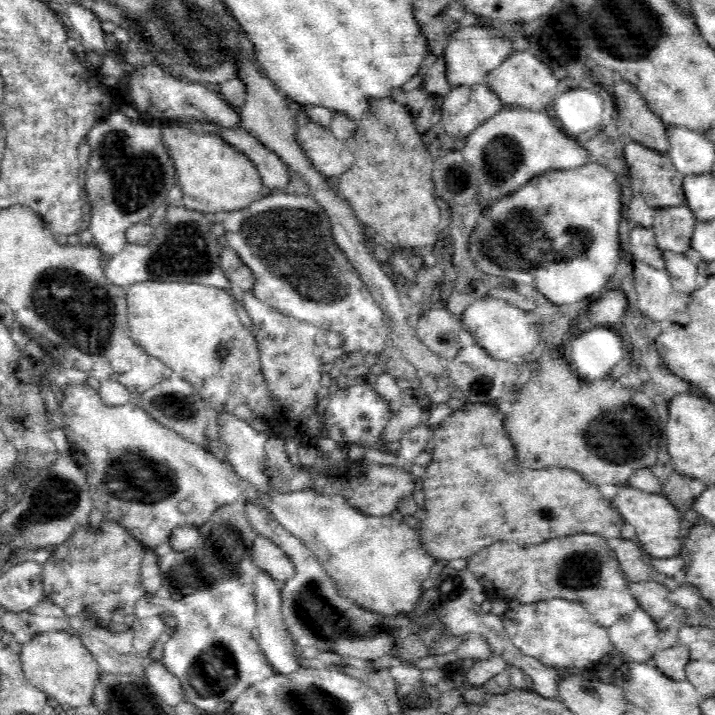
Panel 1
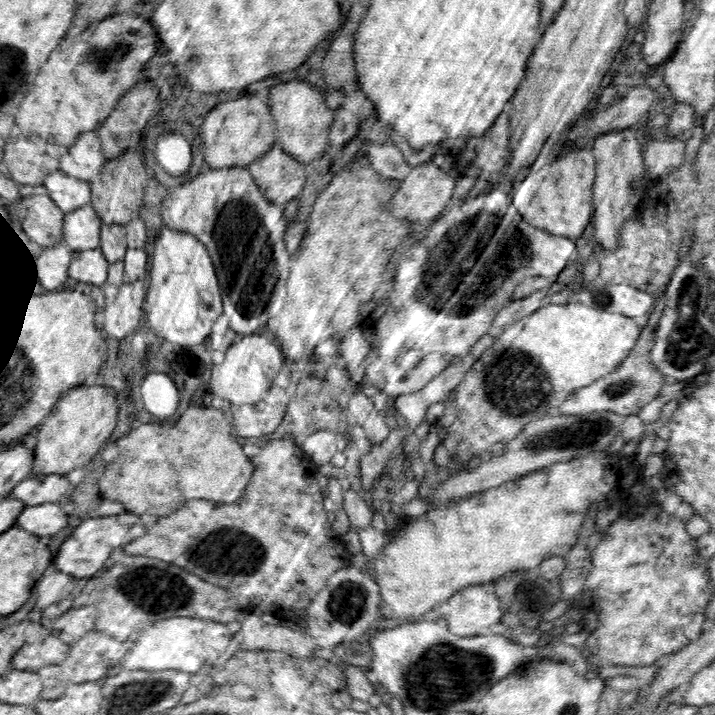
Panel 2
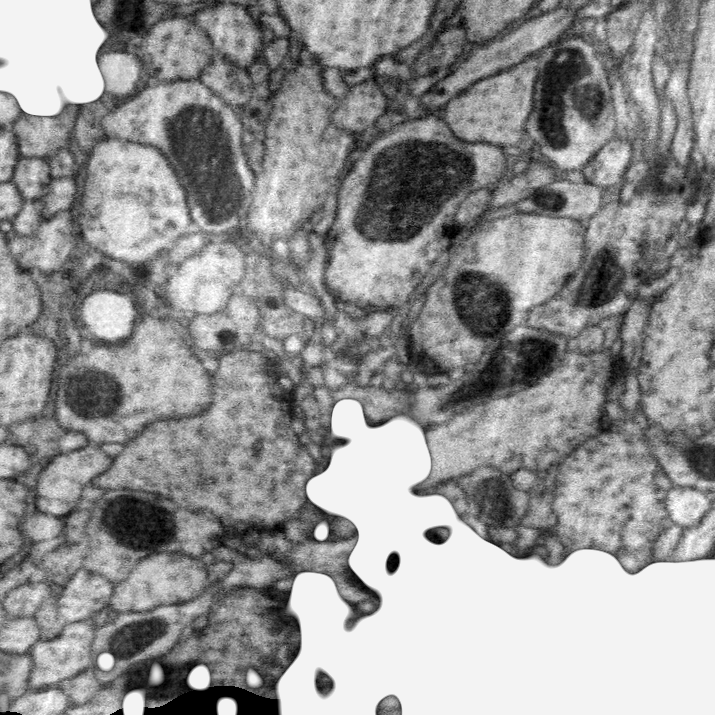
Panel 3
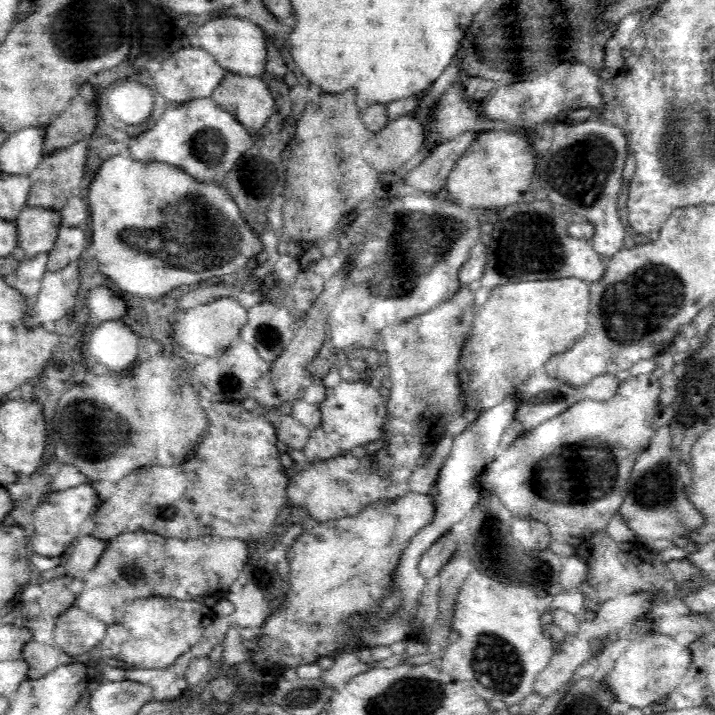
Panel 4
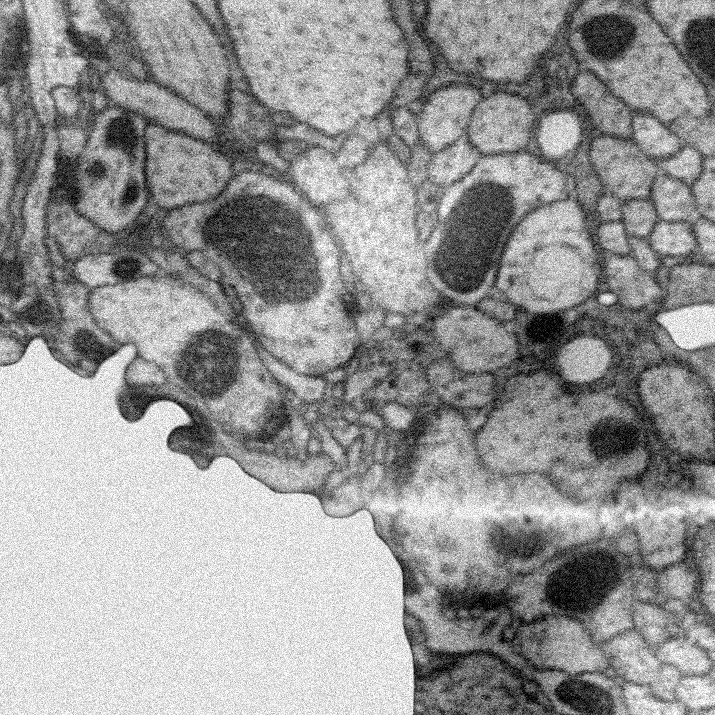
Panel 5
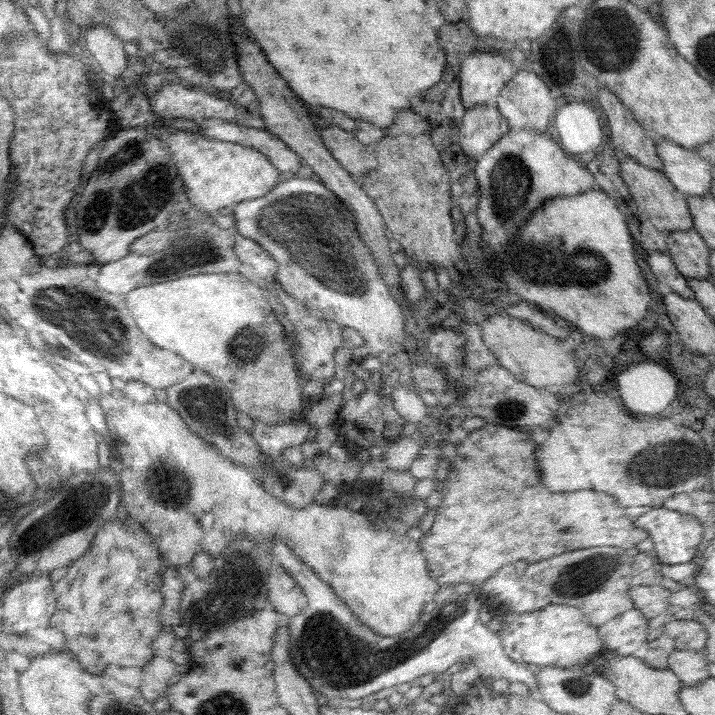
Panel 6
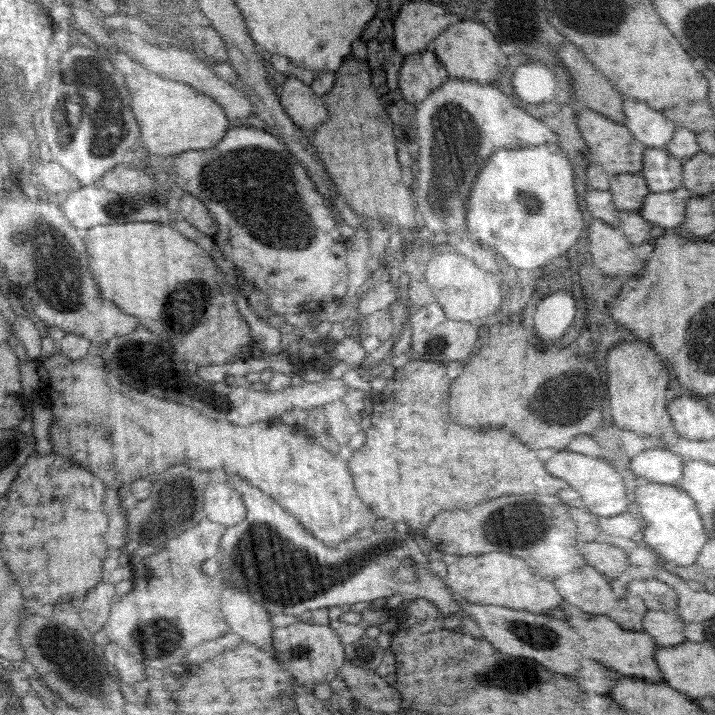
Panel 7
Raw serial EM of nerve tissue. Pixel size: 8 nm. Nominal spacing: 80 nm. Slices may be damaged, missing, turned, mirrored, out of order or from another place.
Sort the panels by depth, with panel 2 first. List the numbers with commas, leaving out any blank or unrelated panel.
2, 5, 3, 7, 6, 1, 4

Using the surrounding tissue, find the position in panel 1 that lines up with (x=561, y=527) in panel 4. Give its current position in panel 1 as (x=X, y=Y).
(x=153, y=527)

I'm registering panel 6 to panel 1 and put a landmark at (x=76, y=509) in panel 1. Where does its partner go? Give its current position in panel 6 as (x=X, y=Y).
(x=106, y=511)

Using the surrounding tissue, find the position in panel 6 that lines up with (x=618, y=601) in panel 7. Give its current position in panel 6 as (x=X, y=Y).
(x=648, y=642)

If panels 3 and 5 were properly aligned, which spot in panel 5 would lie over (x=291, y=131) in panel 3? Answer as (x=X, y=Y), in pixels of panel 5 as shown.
(x=391, y=199)

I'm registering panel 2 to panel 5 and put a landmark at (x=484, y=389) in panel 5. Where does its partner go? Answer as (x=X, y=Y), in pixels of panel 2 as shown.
(x=241, y=418)

